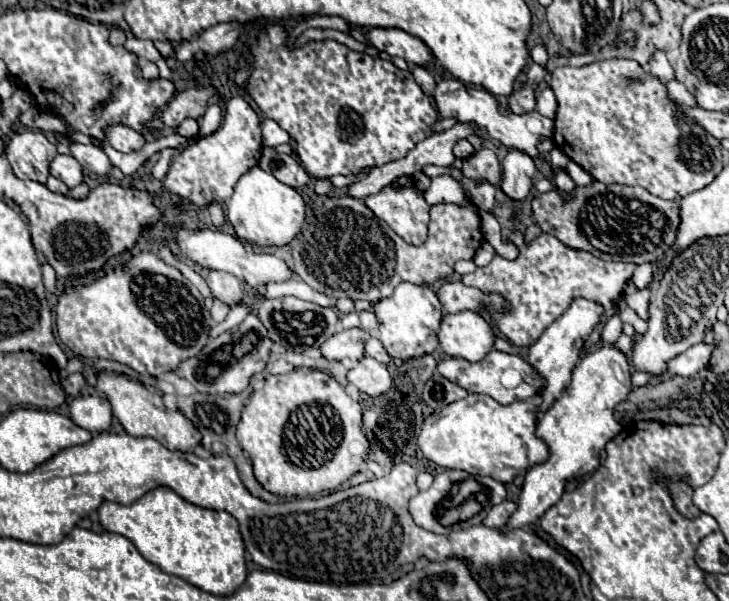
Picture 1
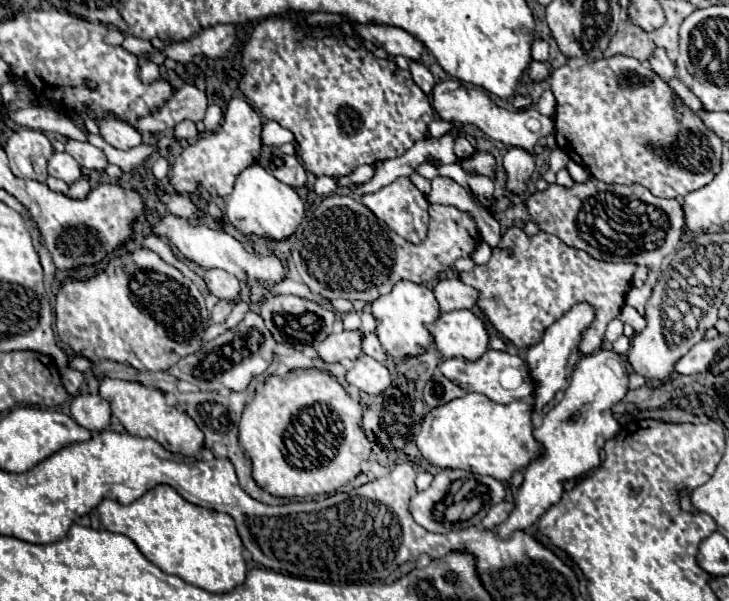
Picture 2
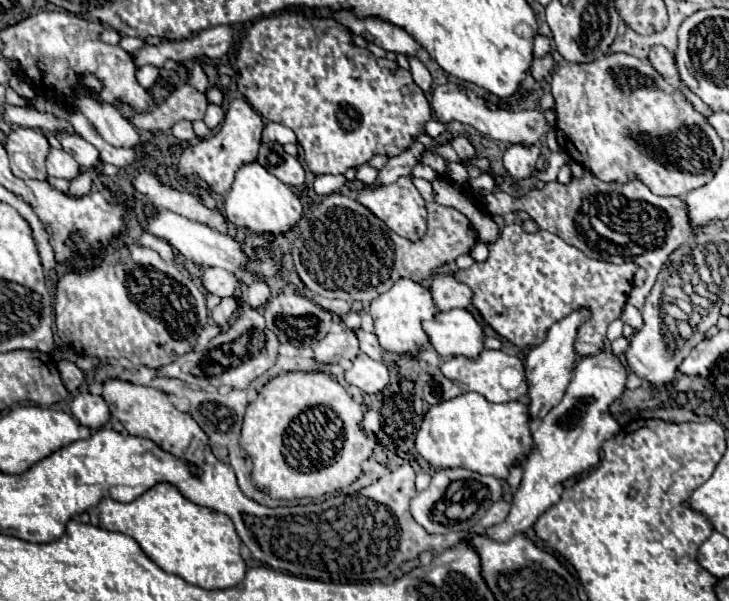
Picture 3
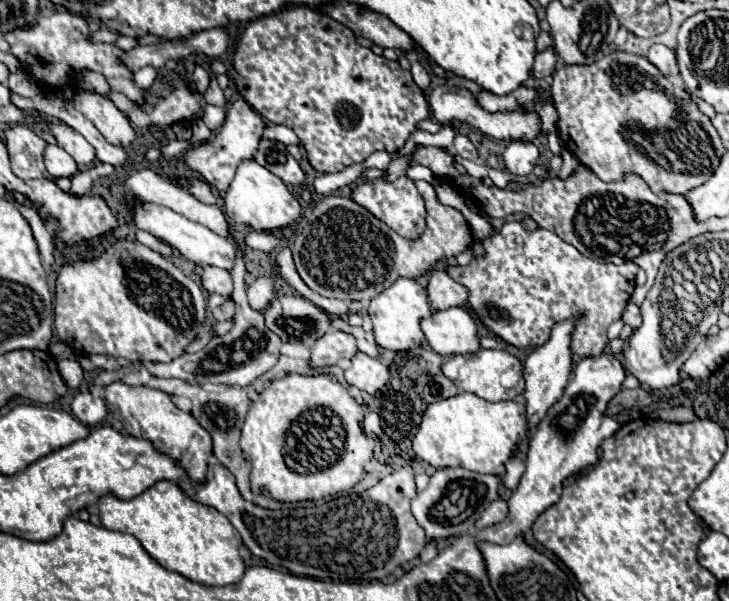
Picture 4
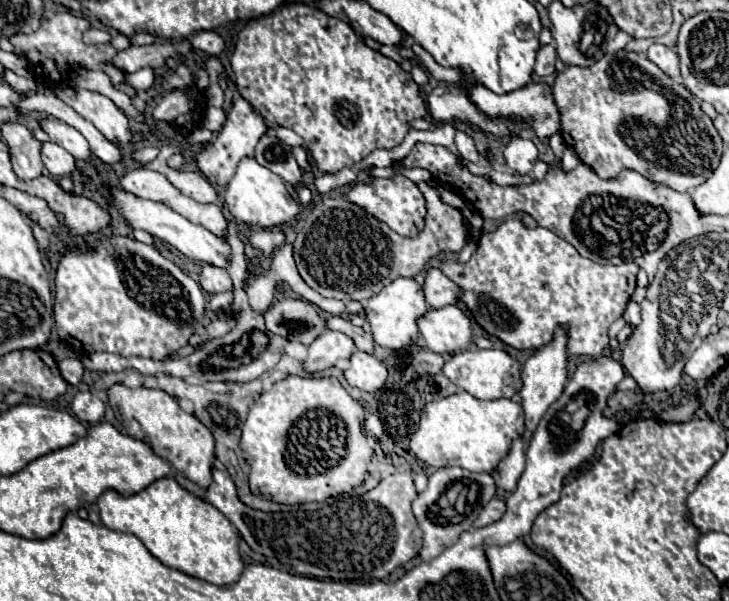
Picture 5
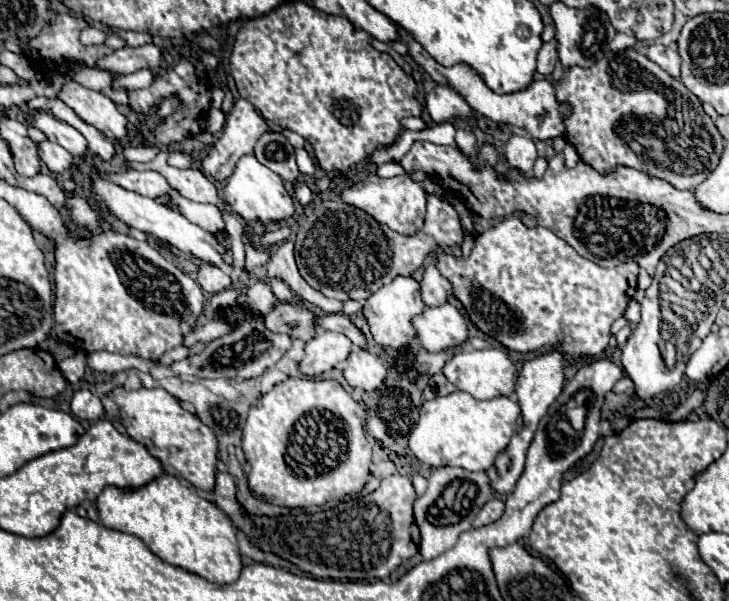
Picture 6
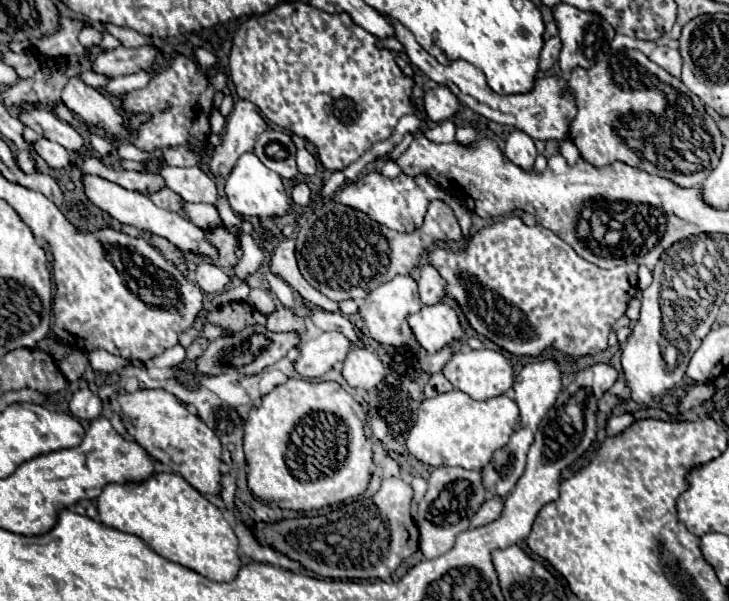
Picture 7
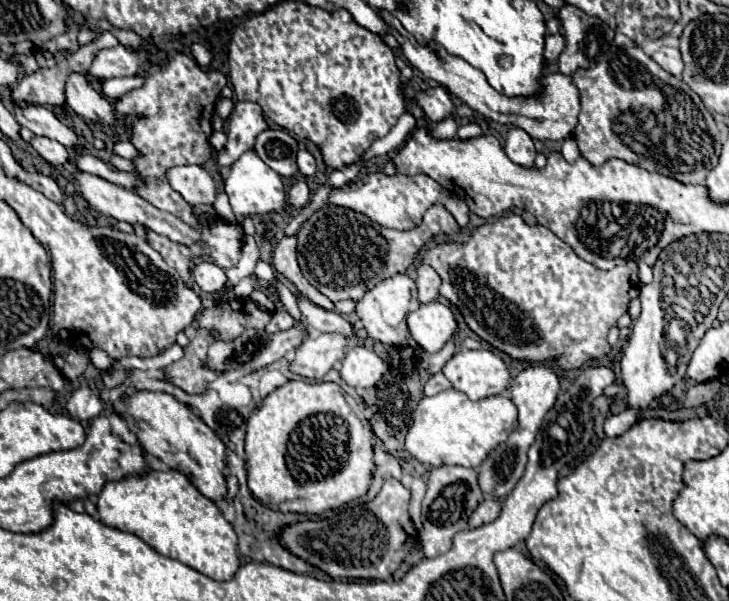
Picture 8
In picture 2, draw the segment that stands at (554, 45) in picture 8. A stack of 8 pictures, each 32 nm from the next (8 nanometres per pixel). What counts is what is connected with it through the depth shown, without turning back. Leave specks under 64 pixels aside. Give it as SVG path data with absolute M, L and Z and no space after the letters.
M532 60L532 64L530 64L530 68L528 68L528 74L530 74L530 78L534 80L534 82L542 82L548 74L550 74L550 60L546 60L546 62L536 62L536 60Z

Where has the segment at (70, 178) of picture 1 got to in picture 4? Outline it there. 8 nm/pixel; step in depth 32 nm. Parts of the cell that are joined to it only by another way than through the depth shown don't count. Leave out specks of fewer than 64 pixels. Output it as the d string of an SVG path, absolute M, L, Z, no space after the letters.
M46 144L44 164L46 164L46 170L50 172L50 176L54 176L54 178L62 178L62 176L72 178L78 172L78 166L72 160L72 156L68 156L68 152L64 152L64 148L60 148L56 144Z

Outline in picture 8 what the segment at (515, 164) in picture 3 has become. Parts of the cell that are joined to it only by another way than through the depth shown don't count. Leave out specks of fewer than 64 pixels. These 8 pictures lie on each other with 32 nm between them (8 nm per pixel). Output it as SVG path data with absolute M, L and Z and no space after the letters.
M516 126L510 128L504 142L504 150L508 158L520 166L532 166L537 154L532 138L522 128Z

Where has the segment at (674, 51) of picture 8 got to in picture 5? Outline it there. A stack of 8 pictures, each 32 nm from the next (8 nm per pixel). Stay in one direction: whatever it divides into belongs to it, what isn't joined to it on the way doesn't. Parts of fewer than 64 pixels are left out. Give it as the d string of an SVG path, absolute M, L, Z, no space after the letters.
M652 44L646 52L646 56L656 64L660 66L670 78L674 78L674 82L683 84L683 80L680 73L680 58L676 54L676 50L668 48L668 46L662 46L662 44Z

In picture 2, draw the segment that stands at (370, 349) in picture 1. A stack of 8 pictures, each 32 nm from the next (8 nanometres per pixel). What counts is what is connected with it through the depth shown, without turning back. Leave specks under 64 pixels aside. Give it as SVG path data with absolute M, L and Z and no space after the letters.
M362 334L362 352L372 356L374 360L386 360L386 352L376 334Z

